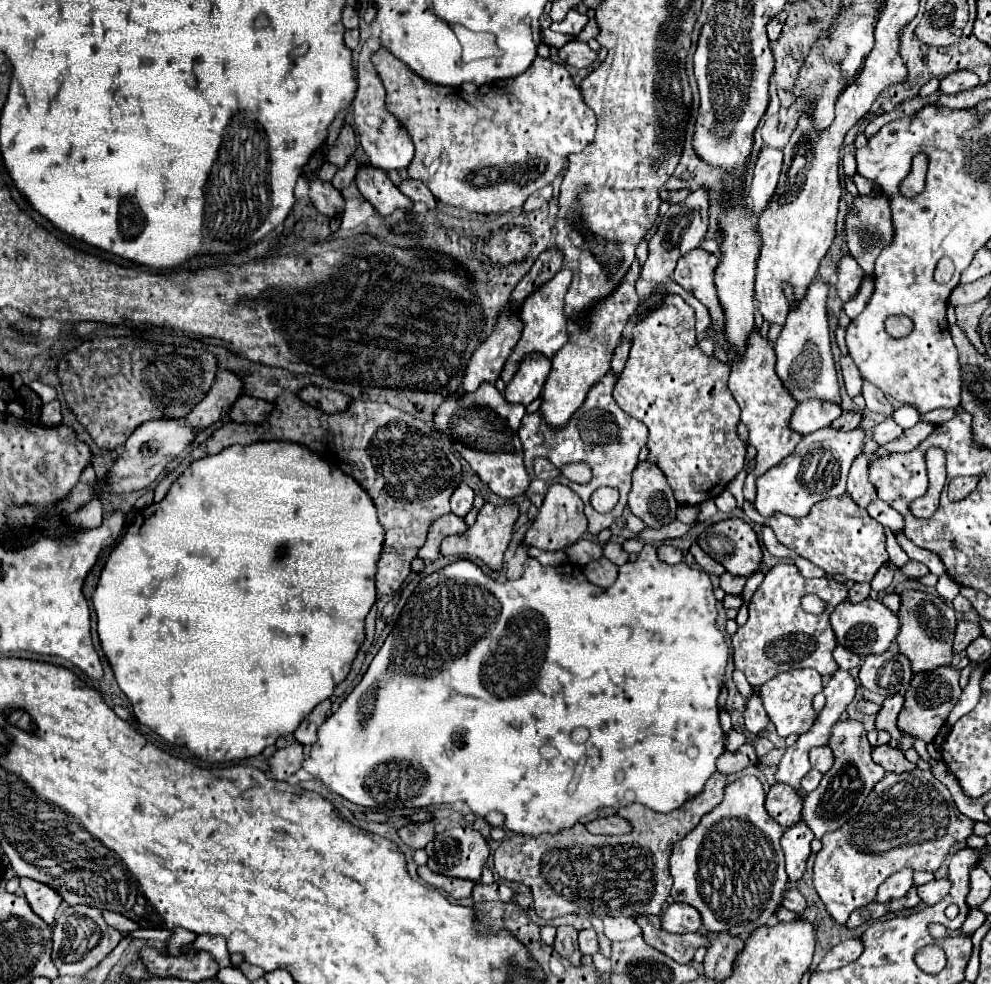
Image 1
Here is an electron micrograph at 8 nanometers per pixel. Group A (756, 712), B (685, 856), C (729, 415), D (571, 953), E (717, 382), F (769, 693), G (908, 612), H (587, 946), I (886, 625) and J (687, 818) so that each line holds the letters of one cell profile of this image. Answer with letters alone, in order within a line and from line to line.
A
B
C E
D
F
G
H
I
J

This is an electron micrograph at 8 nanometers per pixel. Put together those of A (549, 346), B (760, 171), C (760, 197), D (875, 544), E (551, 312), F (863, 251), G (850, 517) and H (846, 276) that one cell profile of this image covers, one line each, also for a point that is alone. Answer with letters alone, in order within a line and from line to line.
A E
B C
D G
F
H

